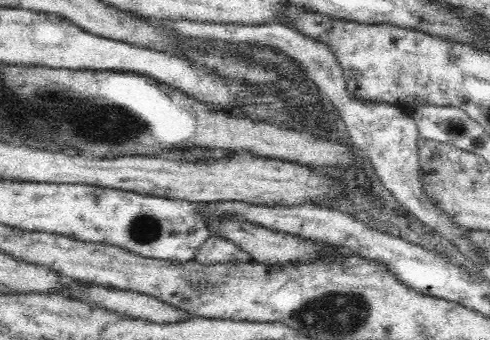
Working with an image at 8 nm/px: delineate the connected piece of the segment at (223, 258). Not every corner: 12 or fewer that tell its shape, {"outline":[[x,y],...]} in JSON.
{"outline":[[209,237],[194,260],[202,265],[253,262],[232,241]]}

